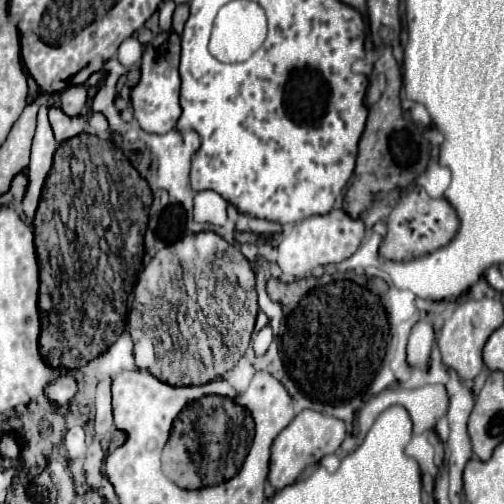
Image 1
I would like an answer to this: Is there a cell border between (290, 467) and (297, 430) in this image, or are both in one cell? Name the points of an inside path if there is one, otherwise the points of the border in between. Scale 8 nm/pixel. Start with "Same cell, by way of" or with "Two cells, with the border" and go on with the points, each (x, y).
Same cell, by way of (291, 448)

